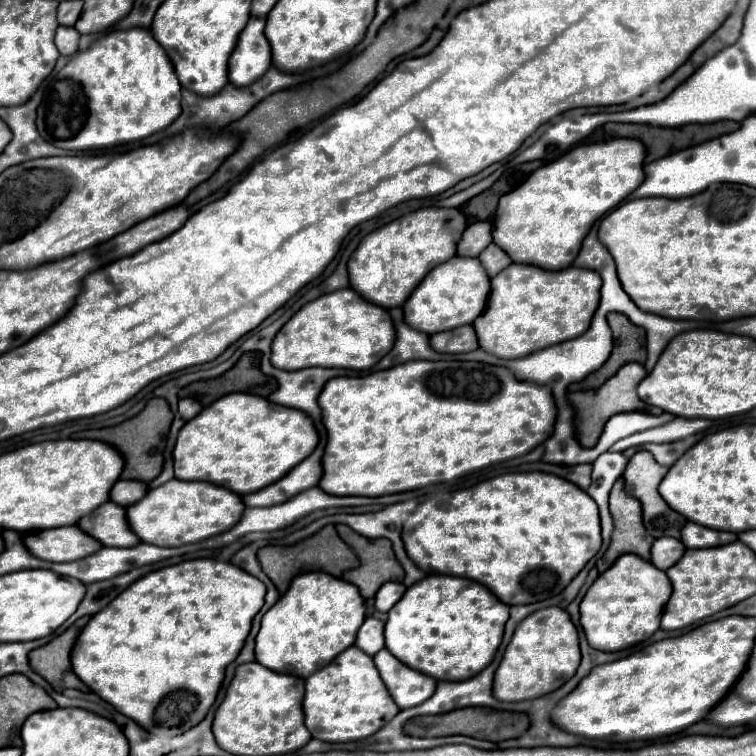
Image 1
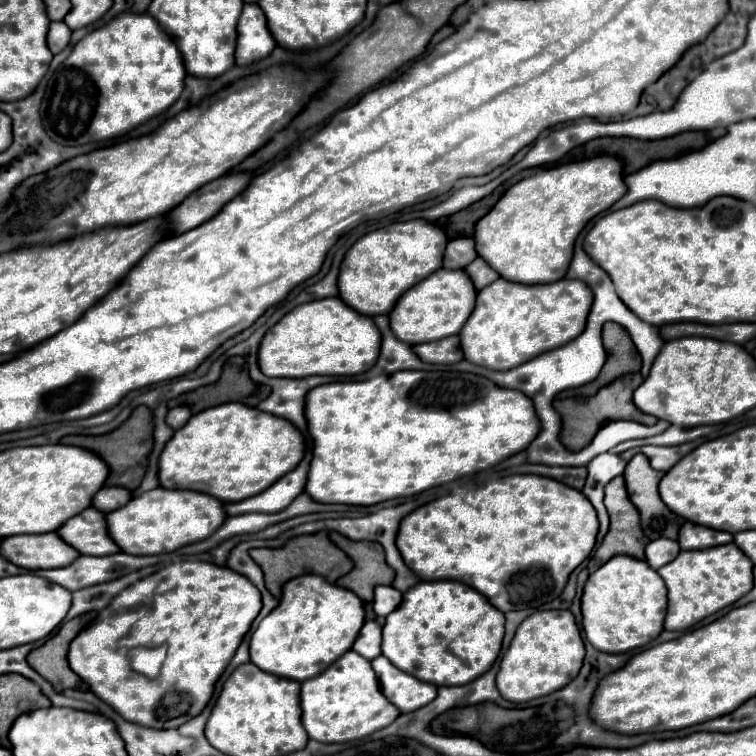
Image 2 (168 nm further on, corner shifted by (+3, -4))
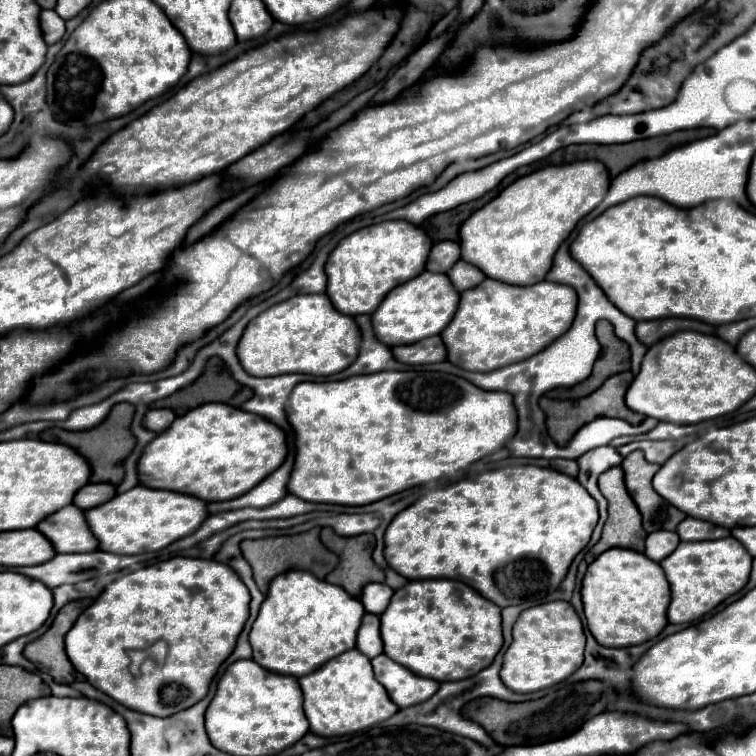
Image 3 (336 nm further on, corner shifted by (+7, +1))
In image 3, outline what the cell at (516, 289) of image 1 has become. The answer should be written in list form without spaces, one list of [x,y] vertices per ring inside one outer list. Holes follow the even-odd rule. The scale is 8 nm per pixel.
[[[486,278],[476,288],[460,294],[458,310],[452,322],[440,334],[448,350],[448,362],[452,362],[462,370],[488,372],[530,358],[532,354],[538,354],[548,344],[552,344],[560,334],[564,334],[564,330],[568,330],[572,318],[576,316],[576,302],[578,302],[576,292],[570,286],[562,286],[556,282],[540,282],[534,286],[512,286],[500,280]]]

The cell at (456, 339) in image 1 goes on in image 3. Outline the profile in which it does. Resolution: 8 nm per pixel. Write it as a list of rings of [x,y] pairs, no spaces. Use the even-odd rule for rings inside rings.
[[[430,336],[408,346],[396,346],[392,348],[392,354],[398,362],[410,366],[424,366],[424,364],[436,364],[446,360],[446,350],[438,336]]]

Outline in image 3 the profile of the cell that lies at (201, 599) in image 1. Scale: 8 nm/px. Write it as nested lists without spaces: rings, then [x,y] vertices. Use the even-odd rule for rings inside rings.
[[[176,556],[110,582],[94,604],[78,616],[76,624],[66,634],[66,654],[74,668],[84,674],[94,688],[100,688],[132,710],[164,718],[194,706],[208,694],[212,678],[216,676],[220,664],[232,654],[236,638],[248,620],[248,604],[248,588],[230,566],[216,560]],[[156,640],[166,640],[168,644],[168,656],[162,668],[156,668],[156,680],[134,678],[128,672],[126,648],[150,648]]]

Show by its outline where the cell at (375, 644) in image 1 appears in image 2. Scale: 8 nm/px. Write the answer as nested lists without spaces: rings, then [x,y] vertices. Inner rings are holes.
[[[366,621],[364,627],[360,629],[360,635],[354,643],[354,651],[360,653],[366,659],[376,659],[382,651],[380,651],[380,641],[382,641],[382,629],[376,621]]]

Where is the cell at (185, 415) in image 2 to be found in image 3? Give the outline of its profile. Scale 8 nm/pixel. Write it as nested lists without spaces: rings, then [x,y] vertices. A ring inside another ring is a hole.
[[[168,408],[148,410],[148,412],[146,412],[146,416],[144,416],[142,426],[144,426],[146,430],[152,430],[152,432],[160,434],[160,432],[164,432],[164,430],[172,424],[172,420],[174,420],[174,412],[172,412],[172,410],[168,410]]]

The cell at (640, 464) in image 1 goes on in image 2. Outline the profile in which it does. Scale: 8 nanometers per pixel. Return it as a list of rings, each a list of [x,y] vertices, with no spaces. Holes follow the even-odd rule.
[[[638,453],[630,459],[630,463],[626,465],[626,471],[624,471],[624,479],[626,479],[626,489],[628,489],[628,497],[630,501],[636,505],[636,509],[640,511],[640,525],[642,525],[642,531],[648,539],[660,539],[660,537],[666,537],[666,539],[676,539],[678,535],[678,529],[682,527],[684,519],[676,513],[672,513],[660,499],[658,495],[658,483],[660,479],[664,477],[664,471],[656,471],[650,467],[648,459]]]

